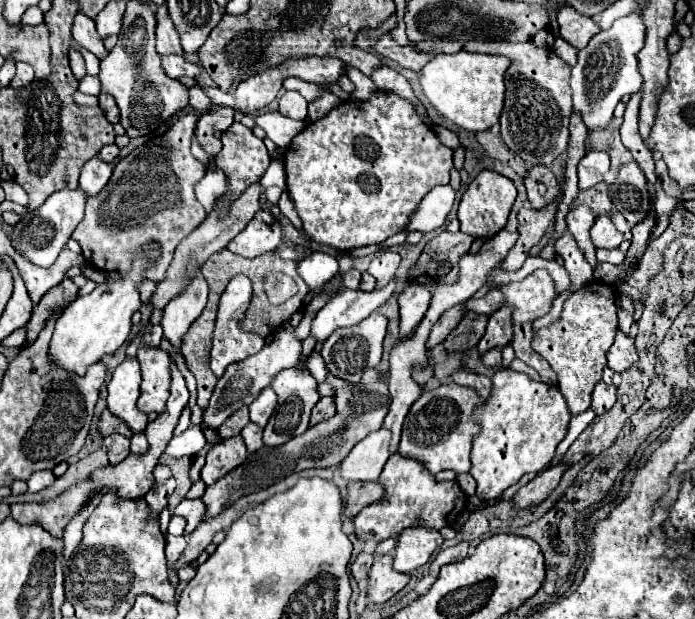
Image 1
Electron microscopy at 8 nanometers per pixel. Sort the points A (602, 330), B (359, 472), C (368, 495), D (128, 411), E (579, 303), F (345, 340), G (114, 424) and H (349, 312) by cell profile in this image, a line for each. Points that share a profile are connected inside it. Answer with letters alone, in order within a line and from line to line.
A E
B
C
D
F
G
H

